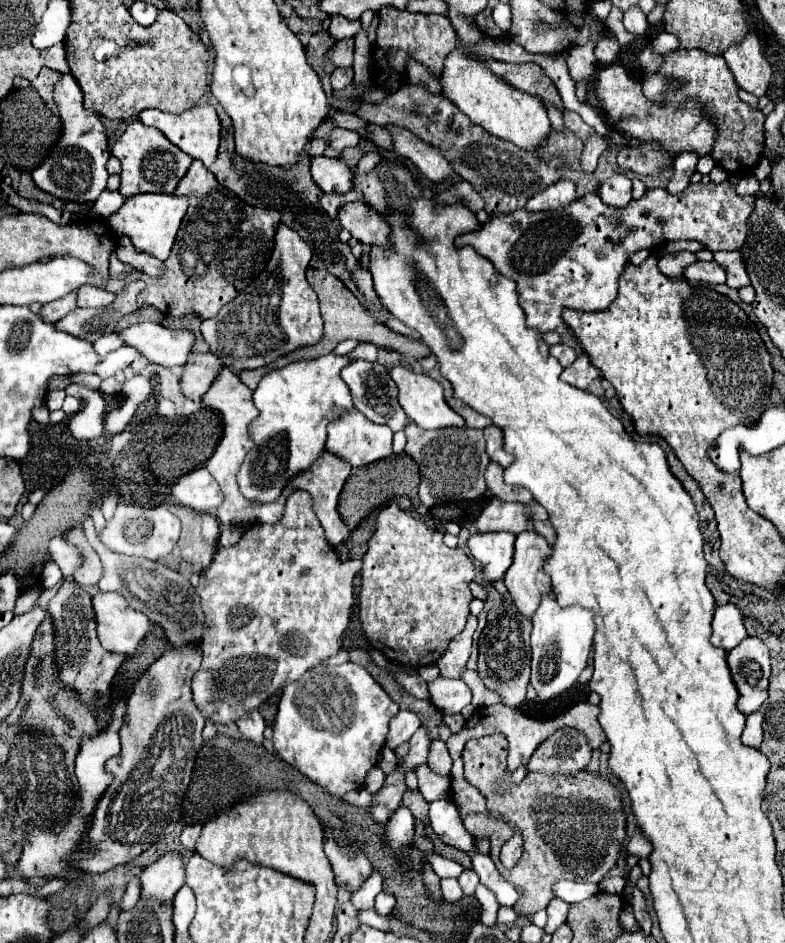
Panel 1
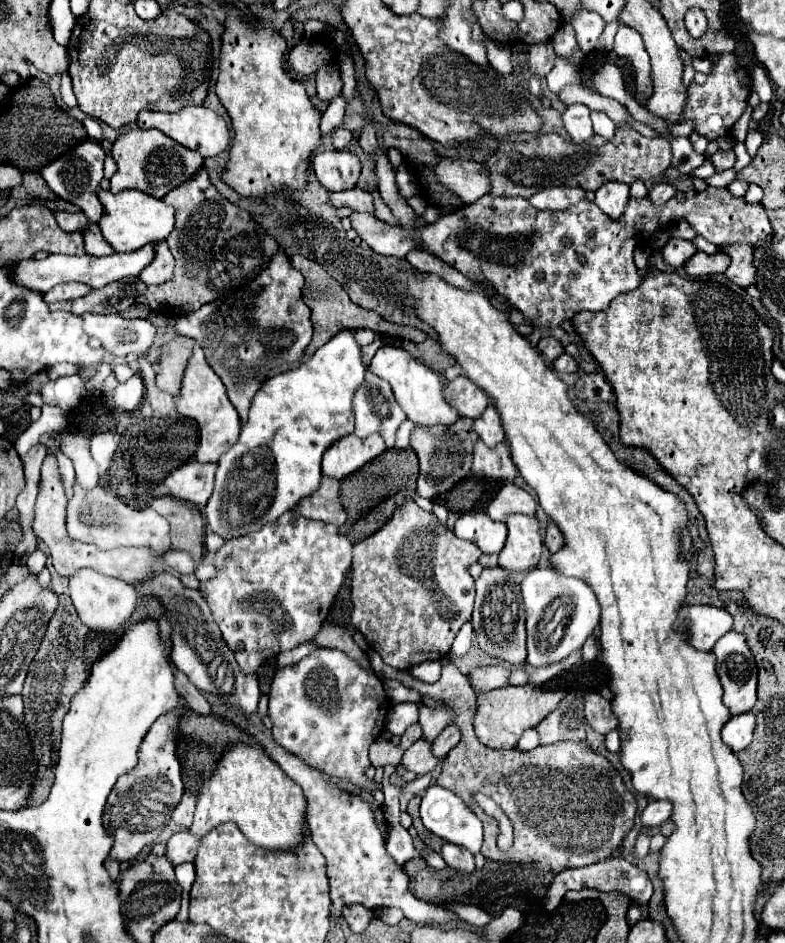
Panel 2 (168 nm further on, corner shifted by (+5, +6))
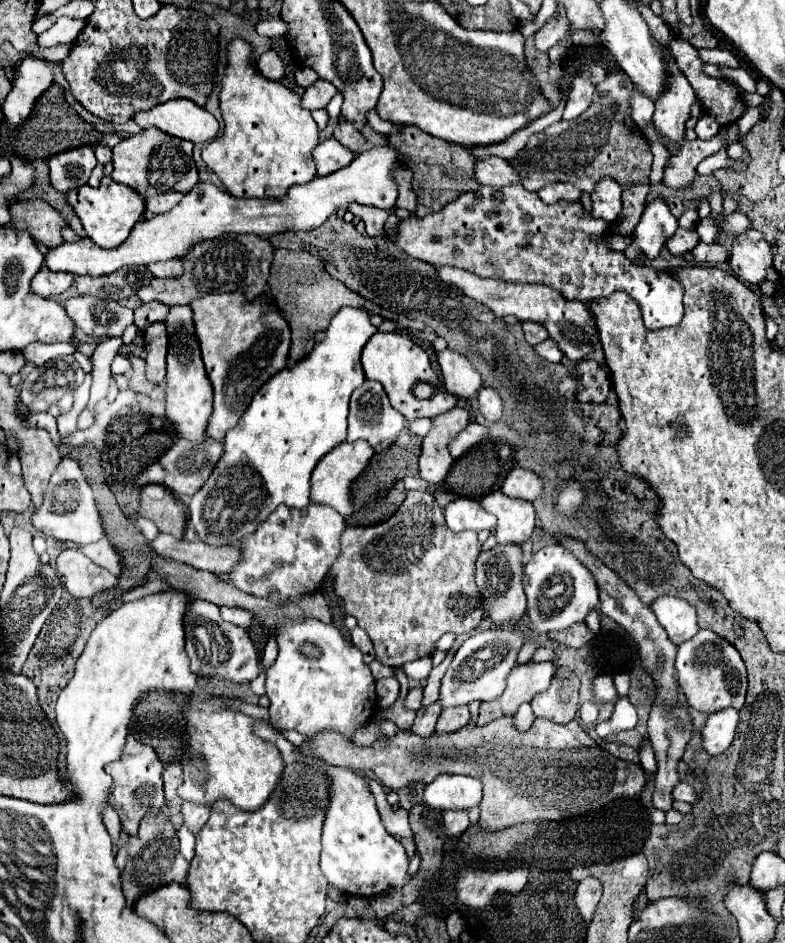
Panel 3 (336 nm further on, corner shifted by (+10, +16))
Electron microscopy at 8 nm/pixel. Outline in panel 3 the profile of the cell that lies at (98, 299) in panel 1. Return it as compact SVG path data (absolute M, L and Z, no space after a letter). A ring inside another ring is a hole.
M40 268L40 272L32 278L32 284L30 284L30 290L42 298L50 298L50 296L56 296L56 294L62 294L70 288L70 284L74 282L74 276L72 274L66 274L66 272L52 272L48 268Z

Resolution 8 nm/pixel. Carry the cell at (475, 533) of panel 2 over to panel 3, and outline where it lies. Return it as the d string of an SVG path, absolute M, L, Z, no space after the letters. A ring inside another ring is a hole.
M456 498L444 508L446 524L450 530L494 530L496 528L496 516L486 512L476 500L470 498Z

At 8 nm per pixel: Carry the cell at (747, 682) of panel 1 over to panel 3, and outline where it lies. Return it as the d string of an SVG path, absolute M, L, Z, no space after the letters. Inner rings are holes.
M700 630L694 638L678 646L678 656L674 662L678 686L686 696L686 704L698 712L712 714L724 708L736 708L740 710L744 706L746 696L746 668L742 664L742 658L726 640L722 640L718 634L710 630Z

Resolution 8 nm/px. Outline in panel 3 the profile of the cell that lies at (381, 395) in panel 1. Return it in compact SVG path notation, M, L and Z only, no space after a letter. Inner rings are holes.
M366 380L352 392L350 398L350 414L348 414L348 442L366 440L374 448L374 452L382 452L390 446L404 428L404 416L390 406L390 400L382 388L382 384Z

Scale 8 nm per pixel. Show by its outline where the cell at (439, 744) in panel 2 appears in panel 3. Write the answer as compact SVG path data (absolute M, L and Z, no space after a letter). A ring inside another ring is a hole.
M468 706L444 708L444 710L442 710L442 716L438 718L436 732L438 732L438 734L456 732L456 730L464 728L468 722L470 722L470 710L468 710Z

